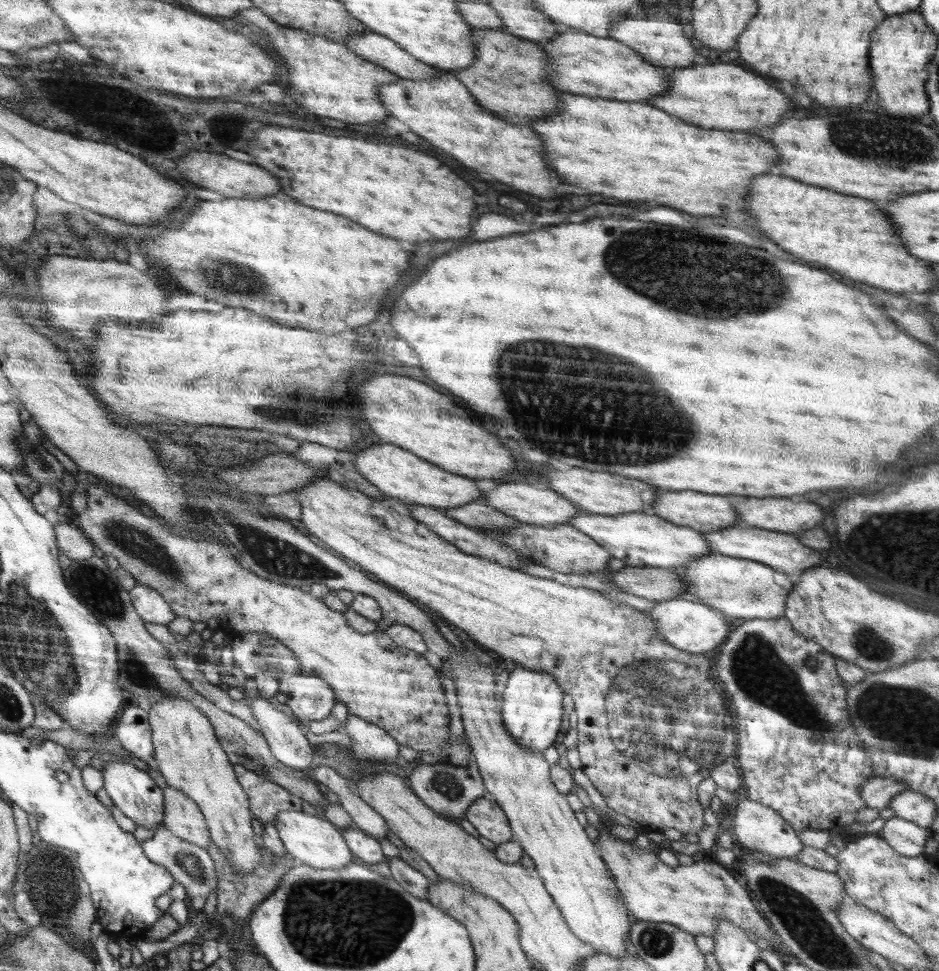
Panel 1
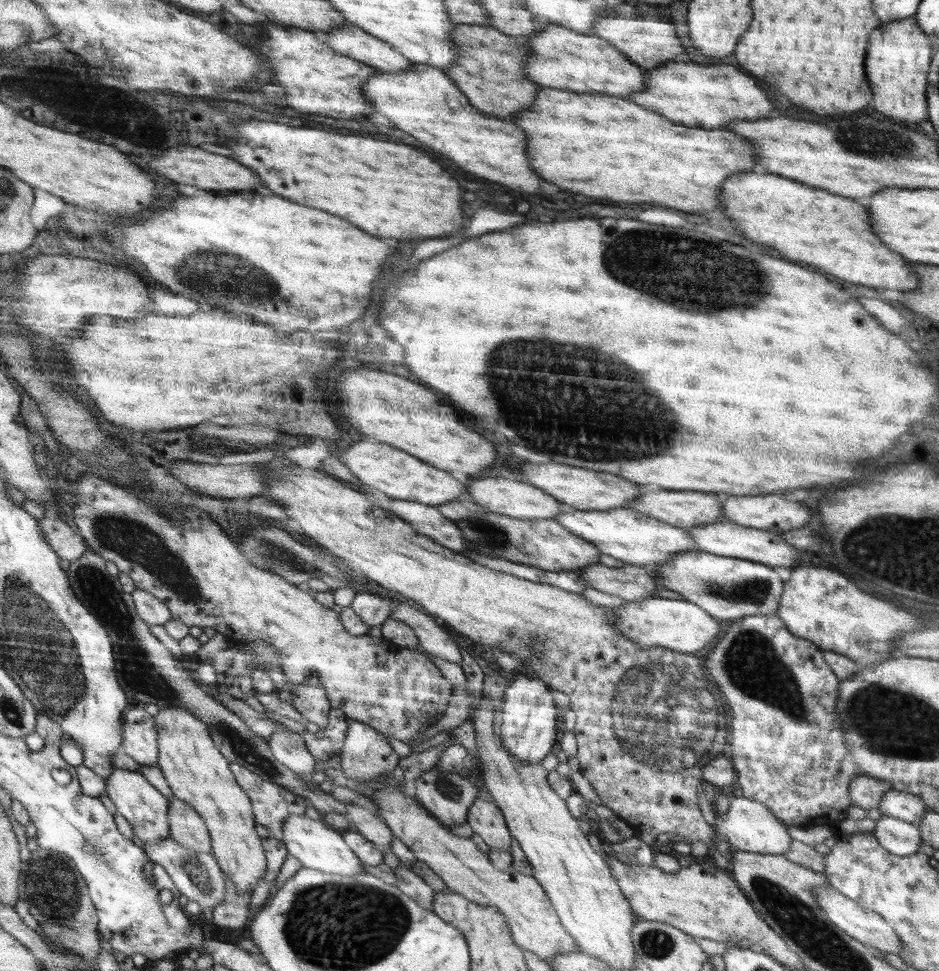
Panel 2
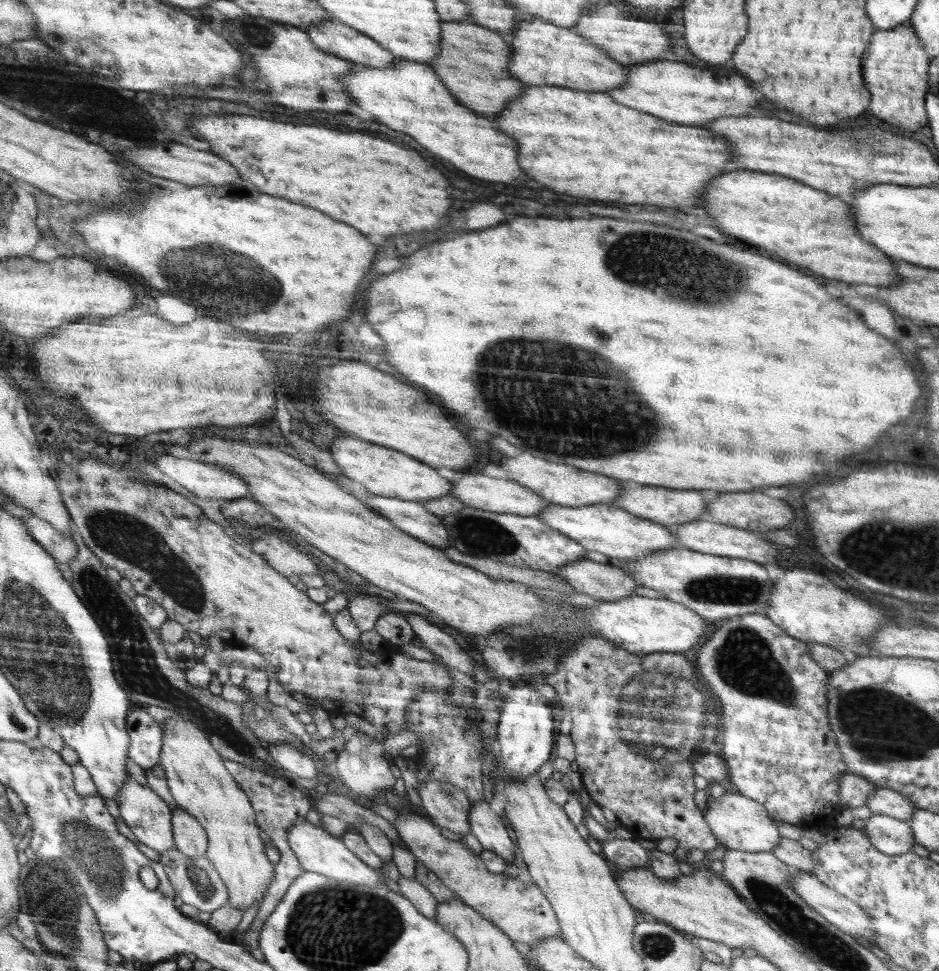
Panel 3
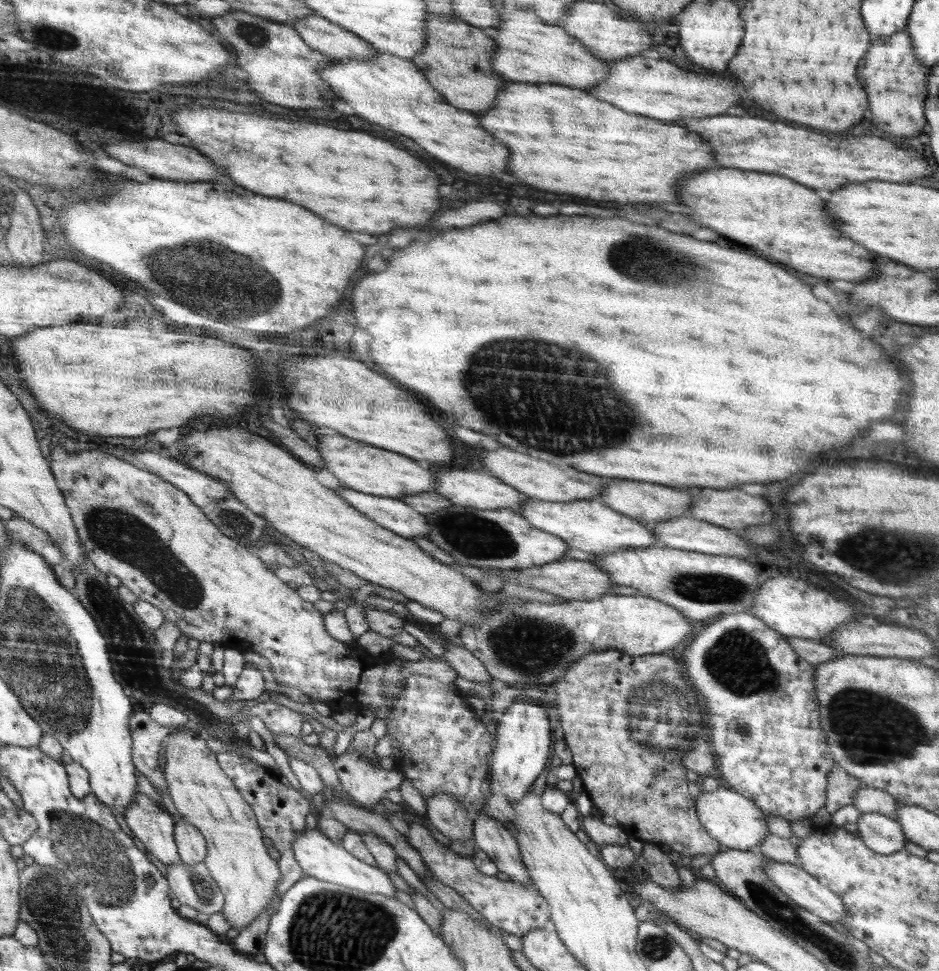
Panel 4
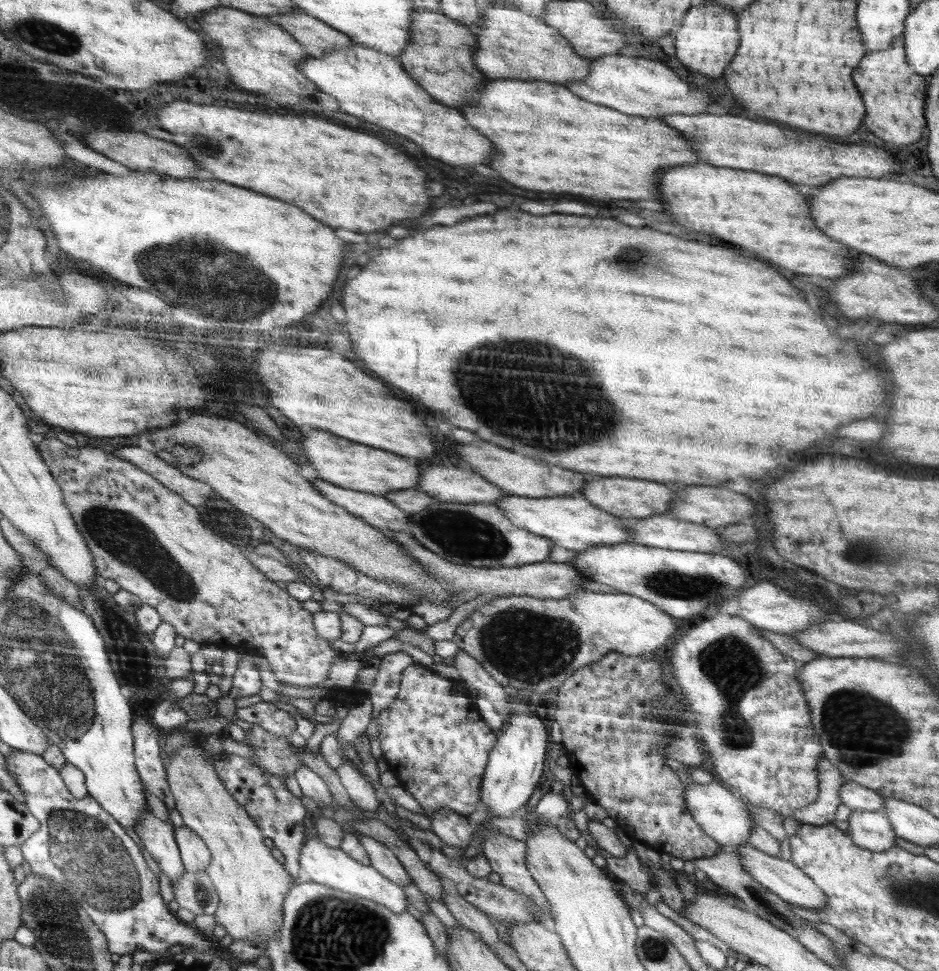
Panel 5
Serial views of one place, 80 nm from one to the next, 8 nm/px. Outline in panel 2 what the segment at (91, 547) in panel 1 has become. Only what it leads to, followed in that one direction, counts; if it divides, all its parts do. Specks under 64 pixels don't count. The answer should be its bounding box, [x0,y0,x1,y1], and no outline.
[39,515,88,562]

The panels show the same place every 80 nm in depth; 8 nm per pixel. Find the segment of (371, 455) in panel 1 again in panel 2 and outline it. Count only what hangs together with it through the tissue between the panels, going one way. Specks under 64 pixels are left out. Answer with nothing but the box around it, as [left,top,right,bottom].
[340,437,467,507]

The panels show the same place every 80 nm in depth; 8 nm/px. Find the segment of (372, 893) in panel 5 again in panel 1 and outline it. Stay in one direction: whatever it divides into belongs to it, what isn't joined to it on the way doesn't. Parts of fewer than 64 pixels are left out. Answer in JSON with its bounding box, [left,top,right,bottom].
[273,811,353,869]

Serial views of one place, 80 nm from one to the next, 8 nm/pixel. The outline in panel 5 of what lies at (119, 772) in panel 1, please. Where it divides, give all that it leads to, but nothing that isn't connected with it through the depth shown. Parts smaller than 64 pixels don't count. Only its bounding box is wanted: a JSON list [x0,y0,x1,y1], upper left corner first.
[134,810,186,884]

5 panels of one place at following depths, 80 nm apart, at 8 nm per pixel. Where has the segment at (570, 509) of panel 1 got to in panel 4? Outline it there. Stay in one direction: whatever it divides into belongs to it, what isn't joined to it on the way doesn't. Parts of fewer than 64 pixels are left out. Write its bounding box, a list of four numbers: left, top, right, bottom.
[434,470,525,510]

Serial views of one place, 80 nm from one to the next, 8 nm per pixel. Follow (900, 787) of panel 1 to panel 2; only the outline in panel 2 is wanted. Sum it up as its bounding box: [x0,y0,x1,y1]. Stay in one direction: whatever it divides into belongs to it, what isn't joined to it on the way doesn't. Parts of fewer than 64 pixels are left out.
[849,774,892,808]

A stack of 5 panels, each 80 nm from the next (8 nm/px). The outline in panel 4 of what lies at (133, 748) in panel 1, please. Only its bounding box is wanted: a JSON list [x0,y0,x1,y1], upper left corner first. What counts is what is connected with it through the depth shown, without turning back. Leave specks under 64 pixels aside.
[131,711,176,791]

